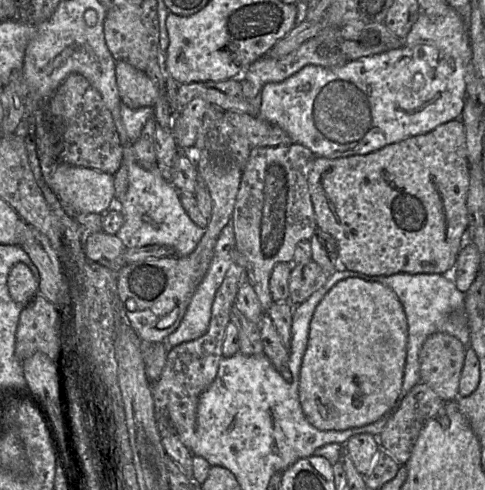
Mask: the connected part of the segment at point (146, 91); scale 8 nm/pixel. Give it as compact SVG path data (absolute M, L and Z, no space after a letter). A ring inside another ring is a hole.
M116 61L115 75L123 103L132 109L154 108L160 89L143 71L125 61Z

